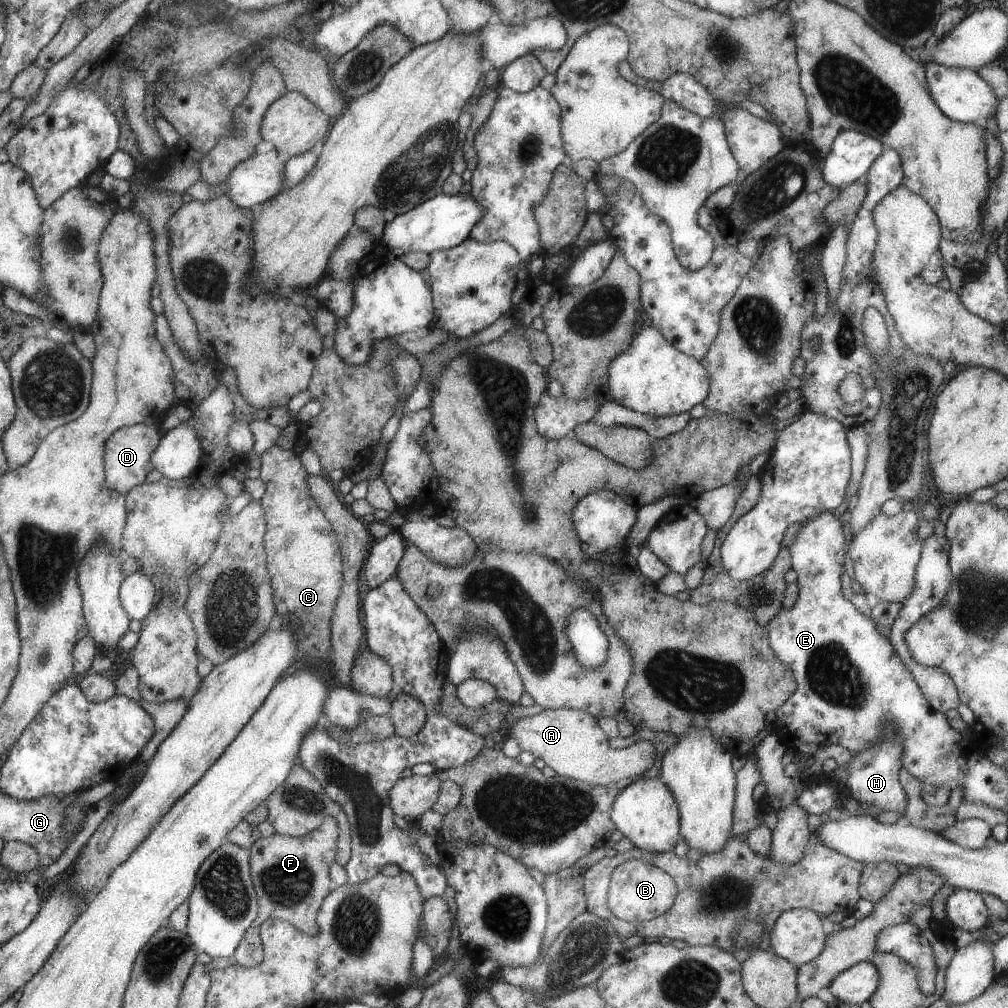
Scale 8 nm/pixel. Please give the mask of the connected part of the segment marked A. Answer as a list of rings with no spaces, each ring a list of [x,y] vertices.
[[[543,709],[538,714],[521,717],[509,726],[506,735],[514,737],[521,751],[529,752],[534,758],[541,758],[556,775],[595,786],[614,783],[626,777],[639,778],[651,768],[656,758],[656,750],[649,741],[635,741],[622,749],[609,748],[608,736],[599,728],[598,721],[590,714],[577,709]]]

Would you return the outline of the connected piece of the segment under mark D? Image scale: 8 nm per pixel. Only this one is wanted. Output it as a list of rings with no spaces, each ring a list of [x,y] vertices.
[[[143,424],[129,425],[119,429],[106,444],[106,479],[108,487],[126,494],[137,484],[143,482],[145,474],[153,470],[150,456],[153,455],[155,447],[161,442],[163,431],[155,426]]]

